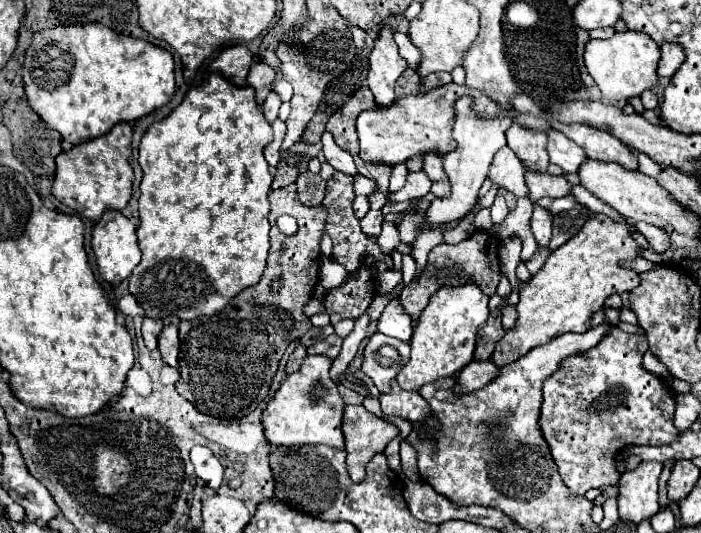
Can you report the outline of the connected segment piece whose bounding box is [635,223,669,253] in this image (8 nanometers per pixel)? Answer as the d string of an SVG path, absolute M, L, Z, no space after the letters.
M635 223L635 227L647 239L649 249L653 253L665 253L669 249L669 237L665 237L665 233L661 233L661 229L655 229L653 225L647 225L647 223Z

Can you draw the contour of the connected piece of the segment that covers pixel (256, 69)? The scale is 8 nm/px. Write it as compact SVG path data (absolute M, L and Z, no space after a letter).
M253 63L253 65L251 65L247 83L249 83L249 85L255 89L255 93L257 93L257 105L263 105L265 97L273 91L275 77L277 77L277 71L275 71L271 65L267 65L267 63Z

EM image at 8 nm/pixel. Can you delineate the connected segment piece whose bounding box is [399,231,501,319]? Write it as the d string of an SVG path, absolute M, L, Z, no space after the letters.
M475 231L471 237L467 237L461 243L455 245L437 245L431 253L429 253L429 263L423 271L423 275L415 281L411 281L409 285L403 287L399 301L403 303L405 311L417 319L421 315L421 311L427 307L431 295L435 291L441 289L441 281L445 287L455 287L455 285L465 285L465 283L475 283L481 287L483 293L487 293L489 297L495 295L495 289L499 285L501 279L501 269L499 269L499 245L501 239L489 235L487 231Z

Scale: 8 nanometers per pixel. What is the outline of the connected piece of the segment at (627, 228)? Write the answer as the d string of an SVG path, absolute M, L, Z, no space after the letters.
M603 213L593 215L575 237L551 251L543 269L533 275L529 283L521 283L517 325L505 333L491 357L497 367L517 361L533 347L543 345L563 333L585 333L591 327L591 315L603 307L603 301L609 295L625 293L639 285L637 273L631 267L621 265L625 261L633 261L641 253L641 247L633 239L633 225L625 219L615 221Z

